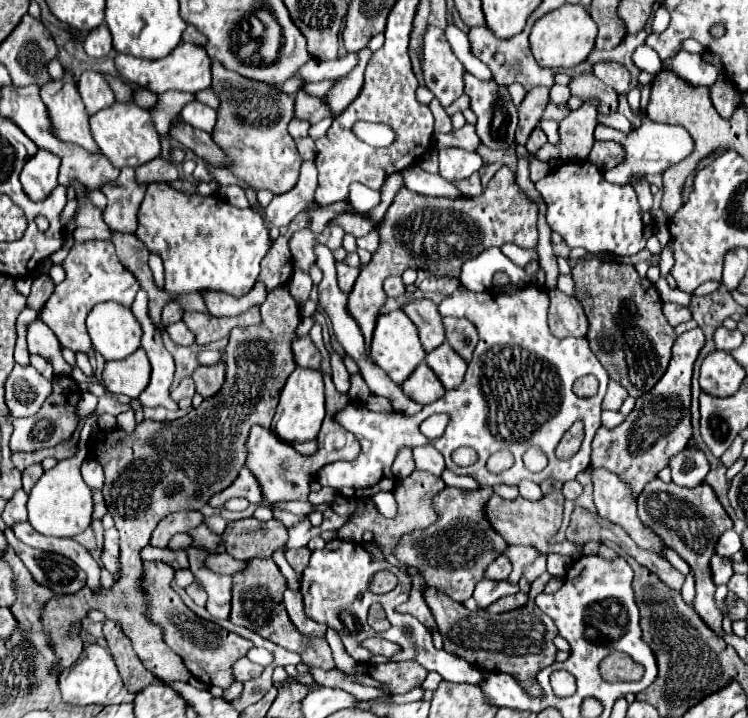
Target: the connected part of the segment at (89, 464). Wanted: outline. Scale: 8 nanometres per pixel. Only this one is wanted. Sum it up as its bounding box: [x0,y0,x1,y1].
[80,457,104,489]

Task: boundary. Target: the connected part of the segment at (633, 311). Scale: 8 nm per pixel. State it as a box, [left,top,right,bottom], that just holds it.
[572,257,674,397]

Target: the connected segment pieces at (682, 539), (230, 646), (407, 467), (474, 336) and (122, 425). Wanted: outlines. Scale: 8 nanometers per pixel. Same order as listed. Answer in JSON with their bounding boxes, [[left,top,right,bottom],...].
[[638,477,732,637],[144,561,252,689],[392,449,414,479],[444,317,478,361],[116,410,136,434]]

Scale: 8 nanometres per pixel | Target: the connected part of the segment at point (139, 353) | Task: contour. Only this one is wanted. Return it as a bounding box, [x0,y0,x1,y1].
[102,349,150,397]

